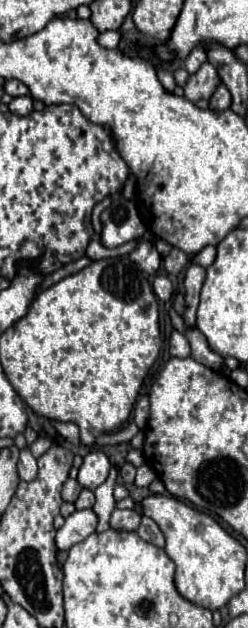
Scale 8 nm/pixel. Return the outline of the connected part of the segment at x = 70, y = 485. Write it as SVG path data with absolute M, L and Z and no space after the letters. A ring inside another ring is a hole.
M69 478L69 480L63 484L63 500L65 500L65 502L75 502L75 500L79 498L81 490L83 490L83 488L79 486L79 482Z

